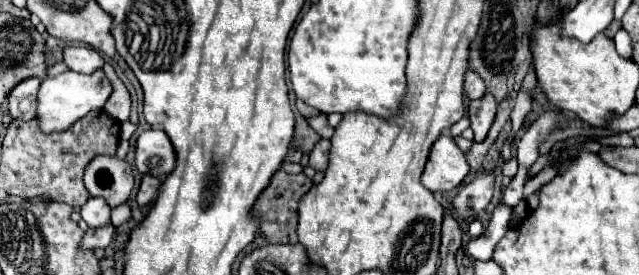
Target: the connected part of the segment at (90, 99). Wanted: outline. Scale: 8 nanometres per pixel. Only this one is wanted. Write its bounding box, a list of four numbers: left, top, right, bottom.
[36,70,112,134]

